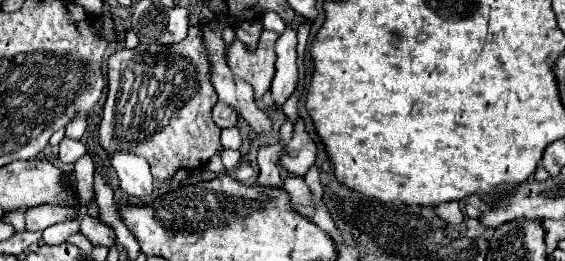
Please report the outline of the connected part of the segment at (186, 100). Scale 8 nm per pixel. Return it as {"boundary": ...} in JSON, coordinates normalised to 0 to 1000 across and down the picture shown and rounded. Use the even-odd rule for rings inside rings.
{"boundary":[[[335,107],[327,153],[285,176],[246,169],[235,192],[211,184],[189,230],[189,391],[182,406],[182,460],[175,475],[175,536],[189,582],[235,582],[264,613],[267,667],[278,697],[296,697],[320,644],[359,636],[391,567],[391,490],[373,460],[373,414],[384,360],[370,314],[370,238],[356,169],[356,115]]]}

